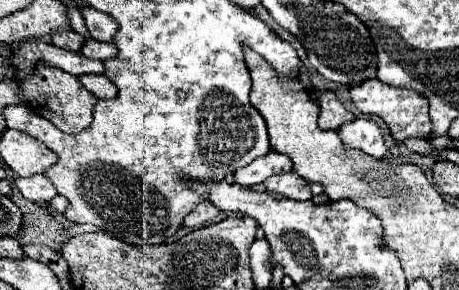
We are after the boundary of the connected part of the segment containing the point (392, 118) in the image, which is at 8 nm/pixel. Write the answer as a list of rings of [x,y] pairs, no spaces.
[[[374,78],[374,80],[366,80],[366,82],[350,88],[350,96],[360,112],[380,116],[386,122],[386,126],[396,142],[404,142],[406,138],[424,138],[430,132],[432,124],[428,118],[428,100],[416,90],[392,88]]]

